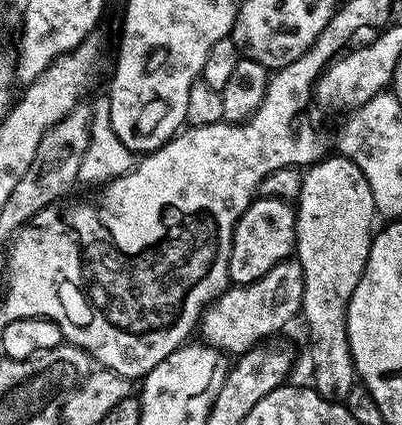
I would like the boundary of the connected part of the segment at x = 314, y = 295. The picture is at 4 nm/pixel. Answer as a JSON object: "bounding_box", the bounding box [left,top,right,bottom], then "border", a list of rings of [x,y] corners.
{"bounding_box":[295,153,376,403],"border":[[[335,153],[312,164],[304,172],[295,208],[295,257],[302,265],[301,317],[309,329],[311,383],[319,396],[343,403],[358,380],[352,350],[349,349],[348,301],[368,263],[371,240],[375,236],[376,202],[369,181],[356,163]]]}

